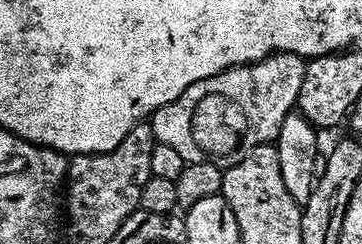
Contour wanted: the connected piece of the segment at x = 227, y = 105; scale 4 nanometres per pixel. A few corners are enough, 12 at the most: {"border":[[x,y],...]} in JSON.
{"border":[[276,51],[195,81],[154,140],[224,169],[276,140],[305,64]]}

